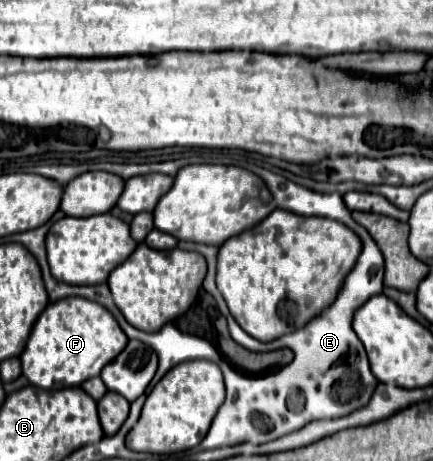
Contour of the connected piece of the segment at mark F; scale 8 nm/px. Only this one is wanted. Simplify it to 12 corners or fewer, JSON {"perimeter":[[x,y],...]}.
{"perimeter":[[85,297],[49,303],[25,351],[41,389],[97,377],[127,345]]}

